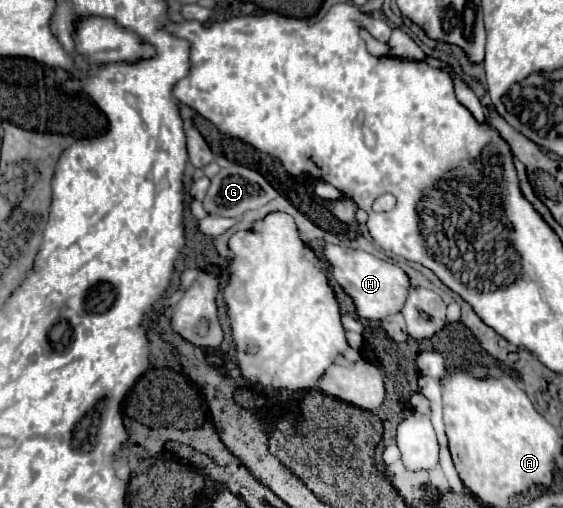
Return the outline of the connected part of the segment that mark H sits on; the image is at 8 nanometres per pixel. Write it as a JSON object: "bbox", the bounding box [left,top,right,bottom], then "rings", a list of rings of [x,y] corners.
{"bbox":[322,243,410,321],"rings":[[[332,243],[324,245],[322,253],[324,253],[324,263],[328,265],[328,273],[344,289],[344,293],[354,301],[356,315],[360,319],[376,321],[380,317],[398,313],[402,309],[410,281],[396,263],[378,259],[362,249],[348,249]]]}

